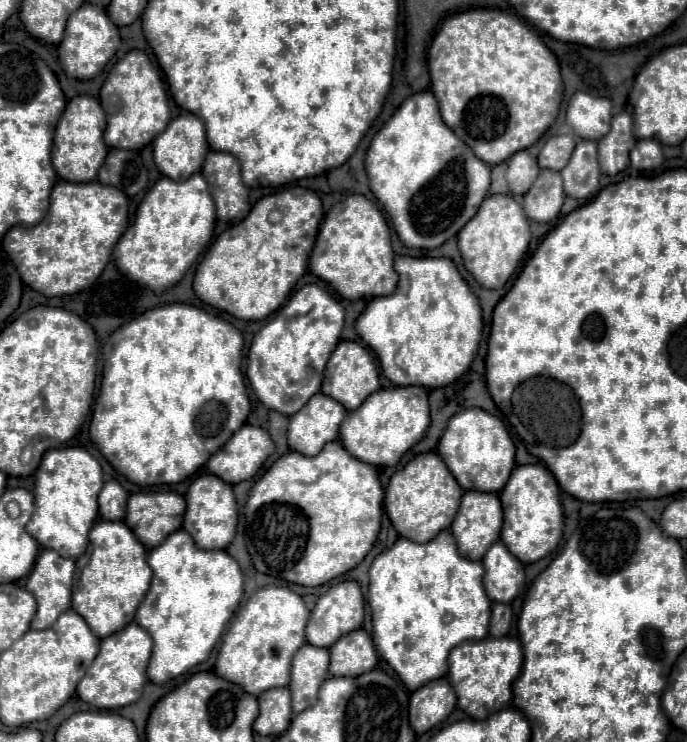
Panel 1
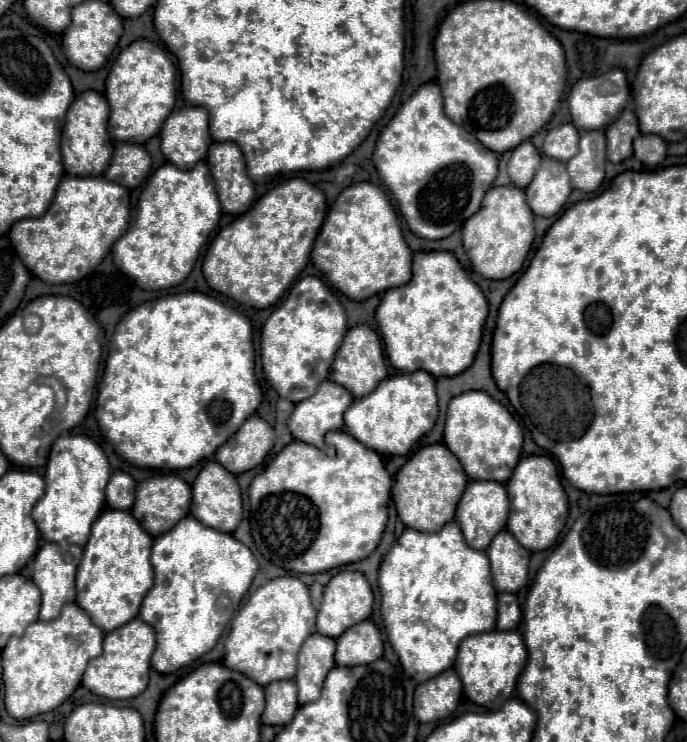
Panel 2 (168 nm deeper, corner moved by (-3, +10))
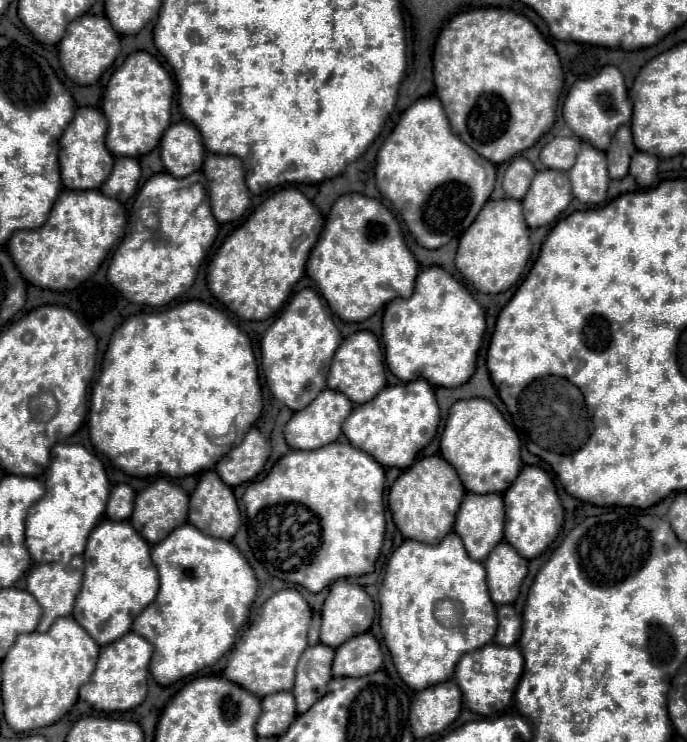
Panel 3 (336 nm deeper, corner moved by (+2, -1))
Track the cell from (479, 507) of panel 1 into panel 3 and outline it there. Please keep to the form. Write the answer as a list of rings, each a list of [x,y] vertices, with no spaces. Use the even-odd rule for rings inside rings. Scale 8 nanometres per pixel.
[[[466,493],[454,531],[460,535],[468,555],[484,561],[488,551],[504,539],[504,501],[502,495]]]

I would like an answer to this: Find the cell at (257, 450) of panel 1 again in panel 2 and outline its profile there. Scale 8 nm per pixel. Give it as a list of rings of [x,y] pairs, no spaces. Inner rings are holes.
[[[251,416],[215,454],[215,460],[233,474],[259,466],[273,448],[273,428],[259,416]]]

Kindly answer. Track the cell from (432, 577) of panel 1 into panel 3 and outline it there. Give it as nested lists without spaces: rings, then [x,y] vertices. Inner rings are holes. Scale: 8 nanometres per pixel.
[[[448,533],[438,545],[428,545],[428,543],[420,543],[420,541],[404,541],[390,557],[388,565],[386,565],[386,573],[384,573],[384,583],[378,591],[378,601],[380,601],[380,627],[382,627],[382,635],[384,635],[384,643],[392,655],[392,661],[402,677],[402,681],[410,687],[410,689],[416,689],[416,691],[422,691],[424,687],[430,687],[430,685],[436,685],[436,683],[442,683],[444,679],[450,679],[452,677],[452,671],[460,659],[460,655],[464,655],[464,651],[474,651],[476,647],[484,647],[484,643],[490,643],[496,635],[496,605],[492,603],[490,595],[488,595],[488,587],[486,587],[486,571],[484,571],[484,565],[480,561],[474,561],[468,557],[468,553],[464,551],[464,545],[462,545],[462,539],[456,535],[456,533]]]

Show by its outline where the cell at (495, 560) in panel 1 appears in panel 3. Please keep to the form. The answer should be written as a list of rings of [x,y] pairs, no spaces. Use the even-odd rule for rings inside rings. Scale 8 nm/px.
[[[506,541],[498,543],[484,561],[486,583],[490,597],[496,605],[514,603],[520,593],[522,579],[528,573],[528,561],[516,553]]]

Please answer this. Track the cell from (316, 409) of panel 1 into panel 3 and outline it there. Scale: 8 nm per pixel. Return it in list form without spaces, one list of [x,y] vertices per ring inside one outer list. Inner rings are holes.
[[[324,389],[308,407],[304,407],[302,411],[296,411],[290,417],[290,421],[284,427],[286,443],[292,449],[304,449],[304,451],[312,451],[312,449],[324,447],[328,443],[334,443],[340,437],[340,427],[342,427],[344,419],[350,415],[352,407],[354,407],[352,401],[346,395],[340,395],[340,391]]]

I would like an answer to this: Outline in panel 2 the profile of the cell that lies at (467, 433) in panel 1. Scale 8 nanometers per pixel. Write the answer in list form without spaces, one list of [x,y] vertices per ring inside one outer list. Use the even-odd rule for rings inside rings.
[[[471,390],[451,400],[447,408],[443,442],[461,460],[461,466],[471,480],[507,482],[521,458],[523,432],[501,402],[493,400],[481,390]]]

